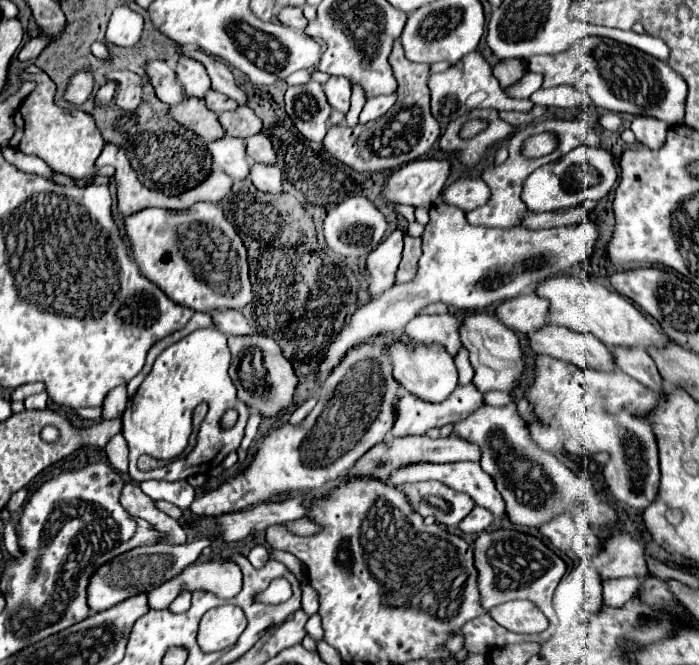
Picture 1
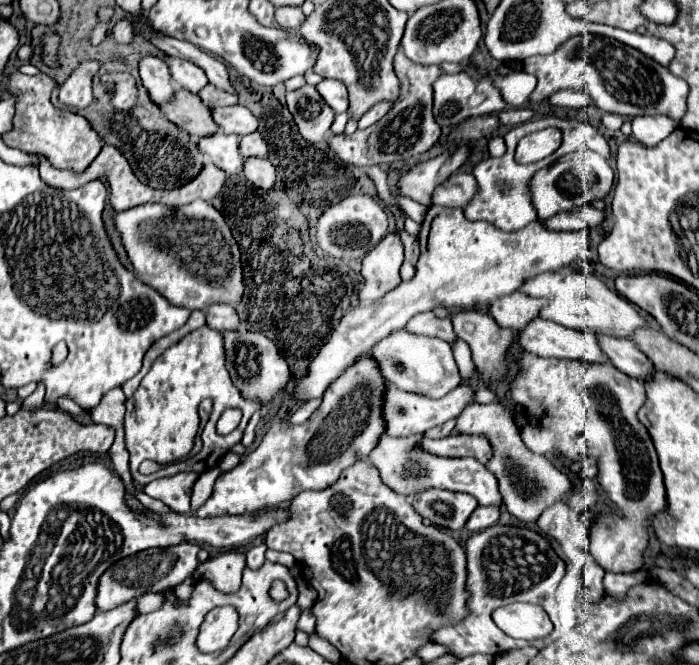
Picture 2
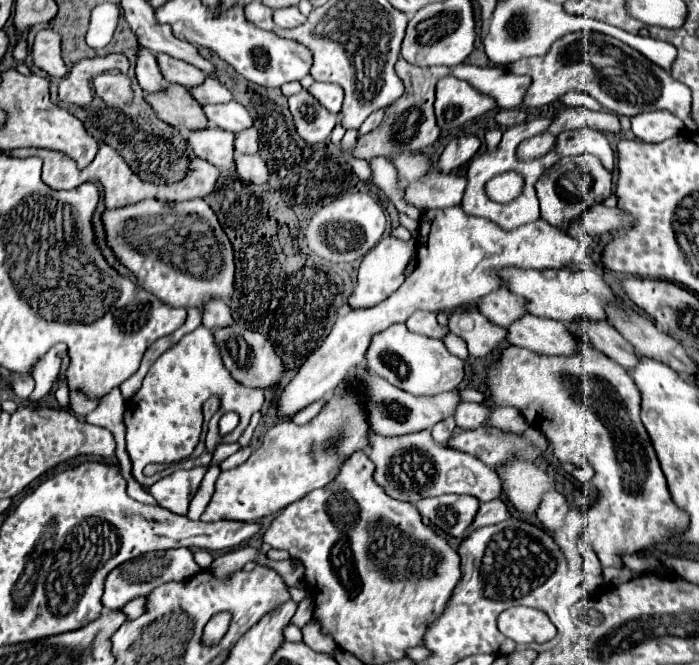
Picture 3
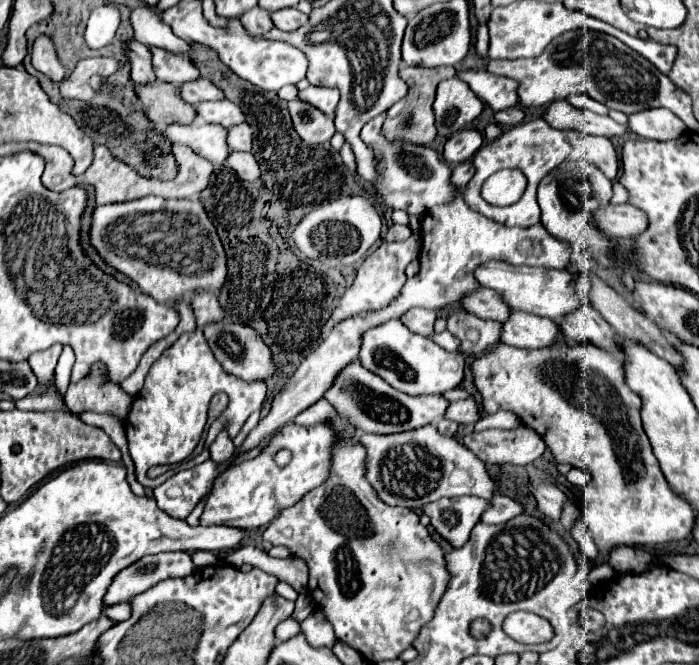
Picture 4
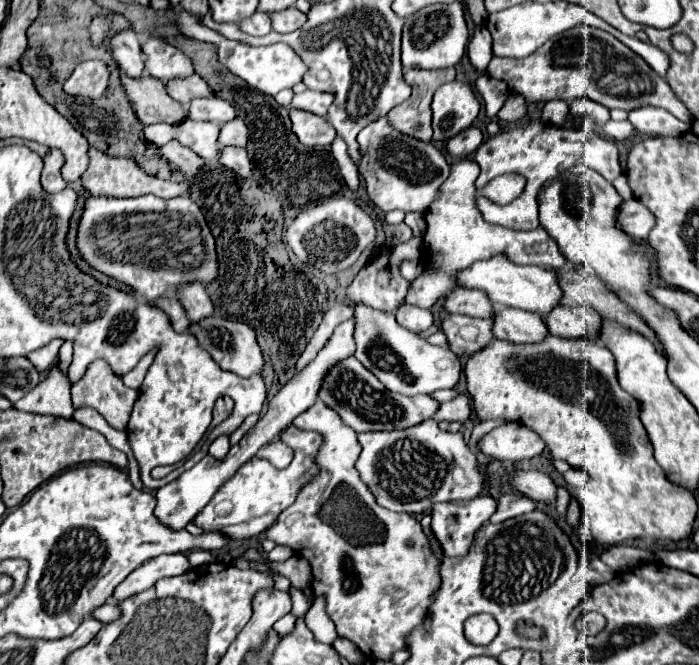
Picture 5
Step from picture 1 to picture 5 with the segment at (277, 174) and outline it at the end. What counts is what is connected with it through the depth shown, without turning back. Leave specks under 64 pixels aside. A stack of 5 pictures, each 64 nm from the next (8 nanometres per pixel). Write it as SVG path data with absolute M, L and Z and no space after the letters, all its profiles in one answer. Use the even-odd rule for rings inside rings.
M224 148L220 154L220 162L240 178L248 178L254 172L254 162L248 158L248 152L244 148Z

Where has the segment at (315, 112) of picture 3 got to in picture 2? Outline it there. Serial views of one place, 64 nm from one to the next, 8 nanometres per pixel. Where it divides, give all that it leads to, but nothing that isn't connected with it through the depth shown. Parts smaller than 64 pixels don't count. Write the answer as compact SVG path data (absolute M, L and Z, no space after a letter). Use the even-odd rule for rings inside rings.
M306 84L298 90L288 92L286 102L288 102L288 110L290 110L300 134L312 144L322 142L330 130L334 112L322 100L316 86Z

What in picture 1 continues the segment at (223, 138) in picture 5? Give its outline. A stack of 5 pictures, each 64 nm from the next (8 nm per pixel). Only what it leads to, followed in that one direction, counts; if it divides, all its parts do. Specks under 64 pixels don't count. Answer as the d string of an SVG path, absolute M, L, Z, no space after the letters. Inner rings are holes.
M256 134L246 140L246 152L252 162L258 164L276 164L276 152L268 136Z

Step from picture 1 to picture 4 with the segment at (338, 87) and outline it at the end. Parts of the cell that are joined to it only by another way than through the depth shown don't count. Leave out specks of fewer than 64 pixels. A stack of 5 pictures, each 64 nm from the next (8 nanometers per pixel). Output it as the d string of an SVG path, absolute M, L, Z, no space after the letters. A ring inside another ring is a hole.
M308 86L306 90L300 90L298 98L308 100L308 104L320 108L324 114L332 116L338 100L340 100L340 90L338 88L324 88L324 86Z

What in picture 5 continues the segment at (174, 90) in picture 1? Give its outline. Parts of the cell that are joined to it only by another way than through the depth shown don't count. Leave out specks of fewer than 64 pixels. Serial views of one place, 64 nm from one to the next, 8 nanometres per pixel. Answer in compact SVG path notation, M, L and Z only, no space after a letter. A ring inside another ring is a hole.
M122 30L118 36L110 38L112 54L120 64L122 72L132 78L140 78L146 74L144 68L144 52L140 48L140 36L132 30Z

